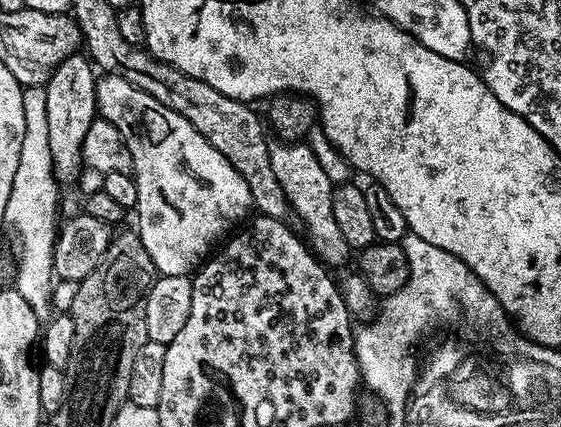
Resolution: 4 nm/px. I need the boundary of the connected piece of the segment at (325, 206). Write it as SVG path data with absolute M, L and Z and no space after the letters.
M276 140L269 145L268 151L270 168L274 168L274 176L278 176L278 184L282 184L282 192L288 200L291 213L300 217L306 238L308 233L307 241L310 243L312 253L329 268L346 265L350 247L342 237L337 221L334 220L334 196L332 195L334 184L330 176L326 176L322 164L318 164L318 156L314 156L314 152L304 140L299 142Z

